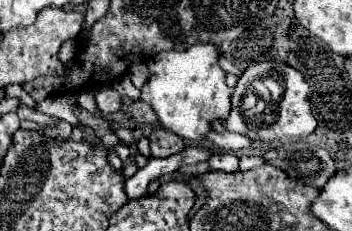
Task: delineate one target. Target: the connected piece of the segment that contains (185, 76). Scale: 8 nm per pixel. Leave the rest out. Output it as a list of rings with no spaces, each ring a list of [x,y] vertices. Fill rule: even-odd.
[[[192,45],[186,51],[162,51],[160,55],[154,55],[148,61],[150,79],[140,89],[140,101],[150,103],[154,113],[158,115],[158,121],[164,129],[188,139],[188,141],[204,141],[206,135],[212,131],[214,121],[226,121],[230,115],[230,89],[224,81],[226,73],[218,65],[218,51],[212,45]]]

